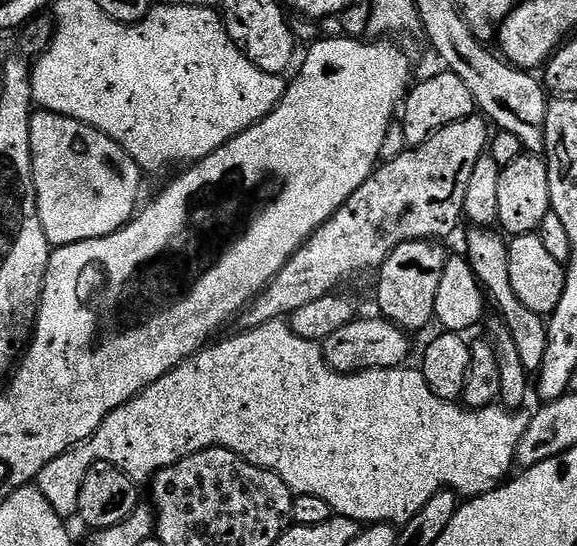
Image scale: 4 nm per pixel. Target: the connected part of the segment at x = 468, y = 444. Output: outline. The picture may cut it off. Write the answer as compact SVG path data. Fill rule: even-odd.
M287 321L267 322L253 330L236 332L233 338L228 338L225 342L217 341L209 344L203 350L199 350L192 358L185 360L180 366L176 366L167 374L162 376L150 388L146 388L138 396L134 396L122 408L112 410L106 420L88 437L87 442L81 442L74 450L68 450L58 460L50 460L46 468L42 468L38 479L38 485L42 496L50 504L50 508L58 517L65 520L71 519L76 514L76 501L78 492L82 488L82 480L86 472L96 462L105 462L111 466L117 466L126 476L130 476L137 484L147 483L153 474L159 470L166 469L167 466L174 466L182 461L186 456L197 454L199 450L208 450L212 446L221 446L227 450L233 450L238 456L242 456L250 464L266 468L274 472L292 490L293 495L305 494L306 496L319 496L321 500L326 500L330 504L333 515L349 518L361 524L375 524L377 522L387 522L397 528L409 522L422 508L426 508L426 500L434 496L440 490L454 490L457 495L465 499L477 498L480 494L485 494L496 489L509 477L516 461L518 444L522 436L526 436L526 428L530 424L532 414L527 409L521 408L515 412L499 405L483 406L477 410L470 410L455 402L447 402L434 392L426 384L424 375L419 369L397 368L395 370L361 370L354 374L337 374L335 370L329 370L324 359L323 349L319 345L297 340L292 332L291 325ZM327 382L332 382L332 390L327 386Z

